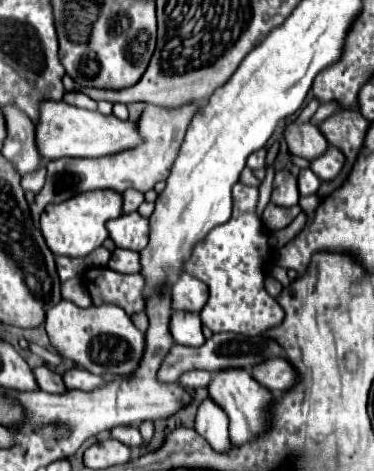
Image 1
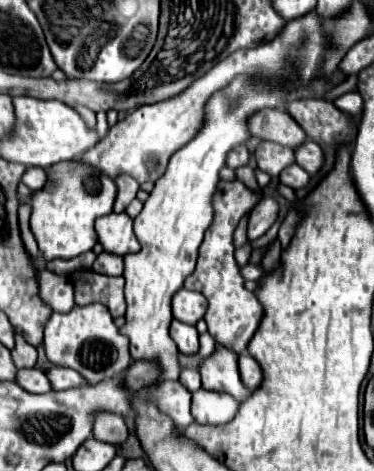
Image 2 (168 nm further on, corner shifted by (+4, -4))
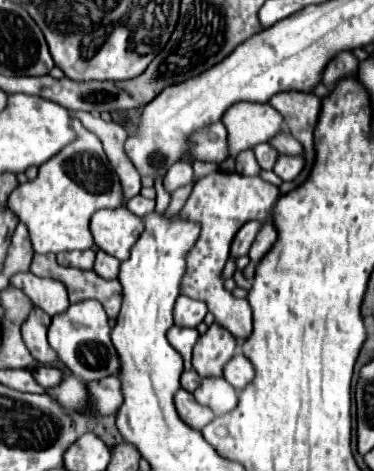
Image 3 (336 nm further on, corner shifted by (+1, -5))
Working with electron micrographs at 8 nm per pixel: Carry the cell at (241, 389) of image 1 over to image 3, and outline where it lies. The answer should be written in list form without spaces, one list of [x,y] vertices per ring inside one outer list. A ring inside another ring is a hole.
[[[214,322],[196,342],[192,366],[200,376],[220,376],[224,364],[234,356],[234,352],[234,336]]]

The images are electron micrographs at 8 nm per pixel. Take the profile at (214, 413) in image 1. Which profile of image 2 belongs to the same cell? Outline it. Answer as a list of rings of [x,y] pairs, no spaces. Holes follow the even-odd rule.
[[[195,391],[191,413],[199,425],[225,425],[237,413],[237,401],[229,399],[229,395],[213,395],[213,391]]]

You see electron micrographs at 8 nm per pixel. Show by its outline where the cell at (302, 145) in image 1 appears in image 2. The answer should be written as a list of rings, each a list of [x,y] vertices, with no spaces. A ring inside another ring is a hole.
[[[283,109],[277,111],[261,111],[261,115],[253,115],[253,137],[261,137],[291,149],[297,149],[305,143],[307,135],[299,127],[299,123]]]

